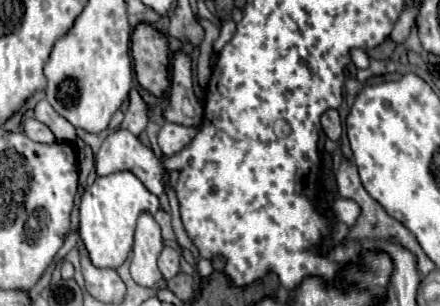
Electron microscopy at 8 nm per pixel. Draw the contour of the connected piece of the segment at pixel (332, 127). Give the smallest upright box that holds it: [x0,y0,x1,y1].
[321,109,343,141]

